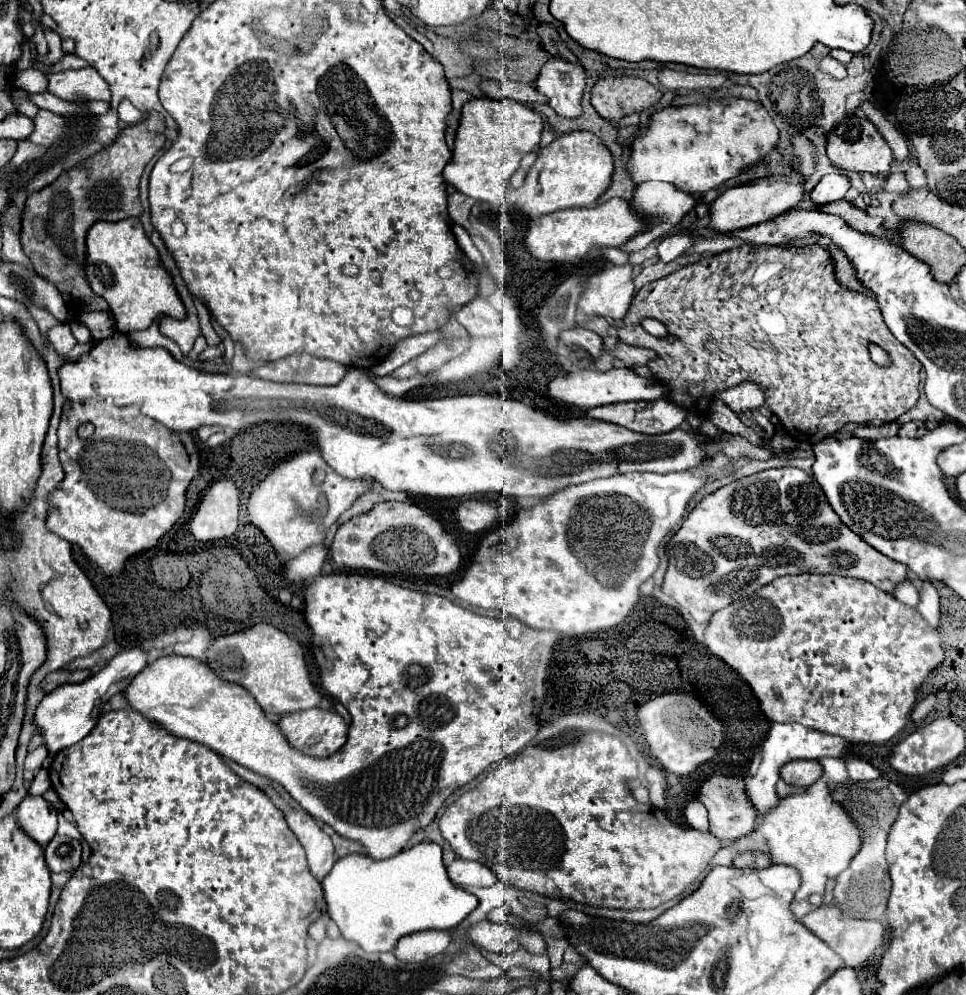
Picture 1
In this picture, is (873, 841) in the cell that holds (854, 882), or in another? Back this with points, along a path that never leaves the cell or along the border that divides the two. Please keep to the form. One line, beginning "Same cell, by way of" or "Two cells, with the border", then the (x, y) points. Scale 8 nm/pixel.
Same cell, by way of (871, 865)

